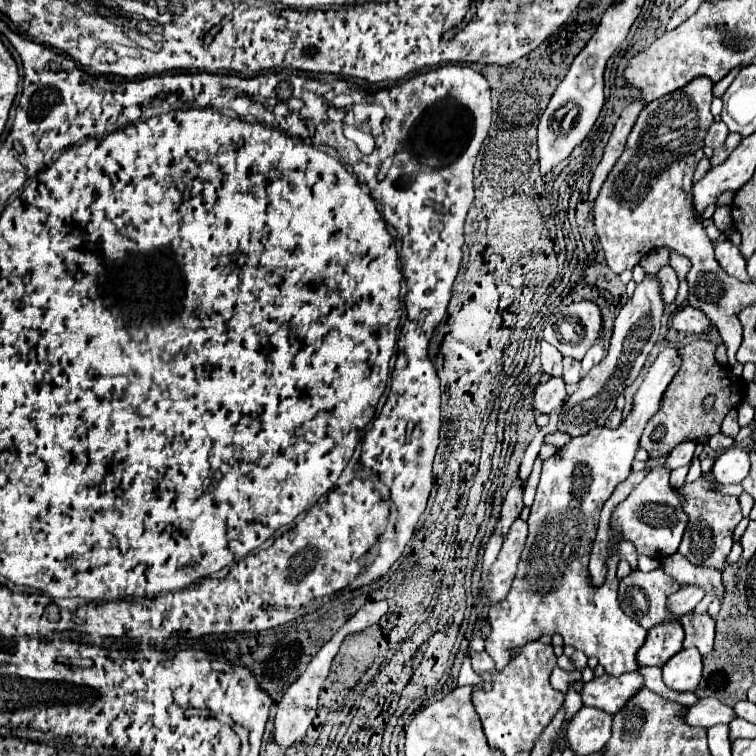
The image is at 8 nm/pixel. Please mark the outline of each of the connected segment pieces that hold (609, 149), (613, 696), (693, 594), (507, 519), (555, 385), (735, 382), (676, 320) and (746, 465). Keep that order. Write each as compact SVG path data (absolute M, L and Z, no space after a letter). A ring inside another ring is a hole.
M638 99L638 101L630 103L630 105L622 111L622 115L620 115L620 119L618 119L618 123L616 123L610 139L608 139L608 145L606 145L606 149L604 149L604 155L602 155L600 163L596 165L594 175L592 175L592 181L590 181L590 191L588 191L588 205L590 205L590 209L592 209L594 199L598 197L598 191L600 191L600 187L602 187L602 183L606 181L608 173L610 173L612 167L616 165L618 157L622 155L624 145L626 145L626 139L628 139L634 123L636 123L636 119L638 119L638 113L642 111L644 105L646 105L646 103L644 103L642 99Z
M638 671L624 673L620 677L602 675L584 685L582 701L584 705L598 707L614 715L624 707L624 703L628 703L628 699L632 699L632 695L636 695L636 691L640 691L640 687L644 687L644 679Z
M682 585L674 595L668 597L668 611L674 613L676 617L682 617L686 613L690 613L700 599L704 597L704 591L696 585Z
M516 479L512 483L512 487L508 489L506 493L506 499L502 503L502 511L500 511L500 521L498 521L498 529L502 531L502 535L506 535L508 527L514 523L514 519L520 515L524 503L522 503L522 493L524 493L524 487L522 487L522 481Z
M552 377L544 383L538 383L532 391L532 411L534 413L552 413L562 407L568 397L566 385L560 377Z
M702 339L692 341L680 349L682 367L674 375L672 383L666 387L664 399L660 403L660 411L656 411L656 415L648 421L640 439L640 447L648 451L650 459L660 459L670 455L670 451L684 439L698 441L702 437L716 435L720 431L720 423L724 415L742 403L744 381L732 375L728 367L718 365L714 359L714 351L716 351L716 345ZM708 395L716 397L710 411L704 409L704 397Z
M688 305L688 307L682 307L682 309L672 317L672 325L674 325L676 331L690 333L690 335L694 335L694 333L706 333L706 331L710 331L710 327L712 327L710 319L708 319L704 313L700 313L698 309L690 307L690 305Z
M730 447L728 451L724 451L712 469L712 477L714 481L728 485L728 483L742 483L746 479L750 471L750 457L746 449L738 449L738 447Z

